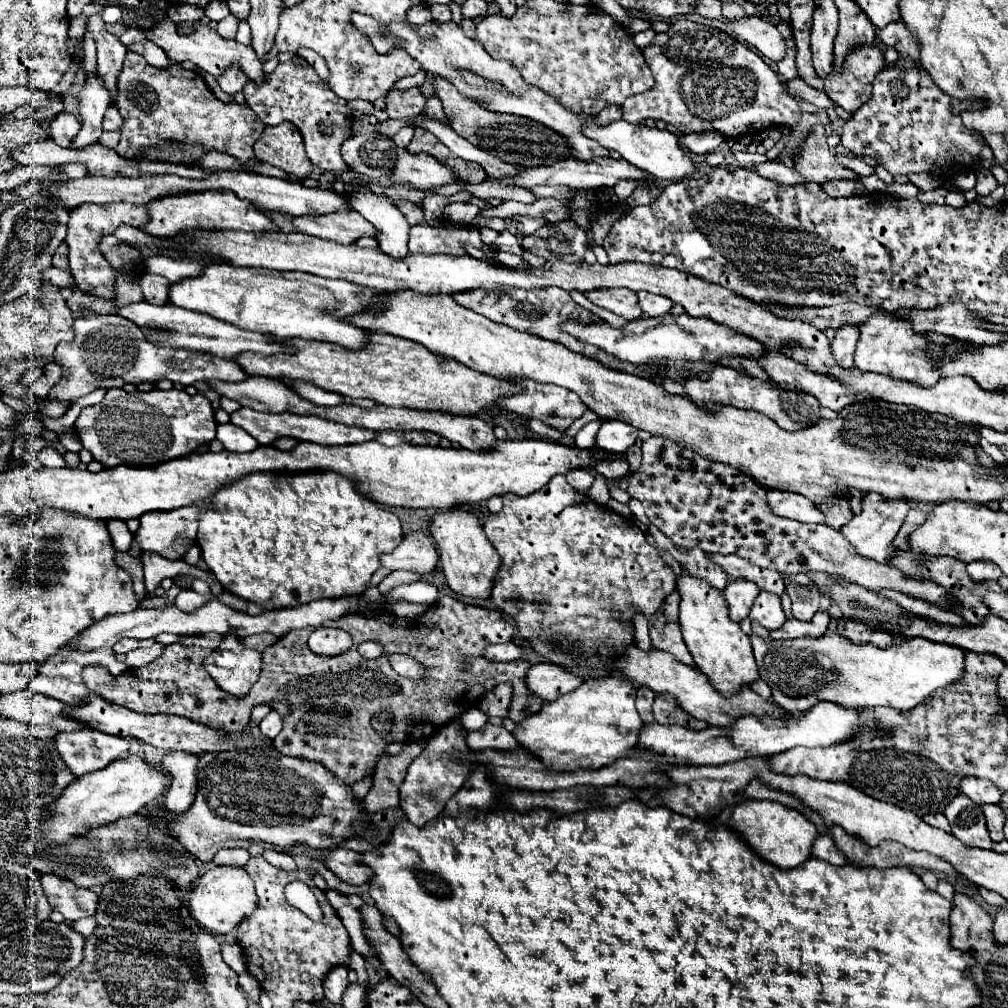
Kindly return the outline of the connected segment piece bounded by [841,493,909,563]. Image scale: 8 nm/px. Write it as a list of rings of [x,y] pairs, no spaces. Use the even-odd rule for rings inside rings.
[[[867,493],[867,497],[861,501],[863,509],[859,515],[855,515],[843,529],[841,533],[845,535],[845,539],[861,553],[861,555],[867,555],[871,559],[879,559],[879,563],[887,561],[887,557],[891,555],[893,547],[893,539],[899,531],[899,527],[903,525],[905,517],[907,517],[907,511],[909,511],[909,501],[907,499],[887,499],[879,493]],[[895,513],[901,513],[895,515]]]

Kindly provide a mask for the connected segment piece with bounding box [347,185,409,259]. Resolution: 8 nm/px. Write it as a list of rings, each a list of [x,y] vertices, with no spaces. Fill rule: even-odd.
[[[355,185],[347,191],[351,207],[379,231],[379,249],[387,255],[407,255],[409,241],[409,223],[401,211],[385,197],[379,197],[369,191],[365,185]]]

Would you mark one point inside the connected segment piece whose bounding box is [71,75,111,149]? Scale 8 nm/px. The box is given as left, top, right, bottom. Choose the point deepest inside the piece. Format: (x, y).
(93, 101)

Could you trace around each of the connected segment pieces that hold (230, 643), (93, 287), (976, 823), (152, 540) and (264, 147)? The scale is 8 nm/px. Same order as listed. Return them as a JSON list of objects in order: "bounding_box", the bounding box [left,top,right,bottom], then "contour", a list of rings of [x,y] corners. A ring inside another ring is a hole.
[{"bounding_box":[203,635,261,697],"contour":[[[225,635],[219,649],[213,651],[203,667],[219,689],[233,697],[245,697],[261,673],[261,653],[243,647],[235,635]]]},{"bounding_box":[67,203,149,299],"contour":[[[85,203],[83,207],[71,209],[71,221],[67,225],[67,247],[69,247],[69,267],[73,277],[77,279],[77,287],[85,293],[113,299],[115,297],[115,283],[117,271],[107,263],[103,253],[99,251],[99,241],[105,235],[115,233],[115,229],[125,223],[131,227],[143,227],[149,221],[145,205],[131,205],[131,203]]]},{"bounding_box":[943,795,993,849],"contour":[[[957,795],[943,813],[951,823],[951,833],[961,843],[965,843],[967,847],[979,847],[979,849],[993,847],[981,805],[973,803],[965,795]]]},{"bounding_box":[135,505,199,559],"contour":[[[189,505],[183,509],[173,509],[173,511],[151,511],[143,515],[139,521],[139,531],[135,533],[135,539],[139,543],[141,551],[155,551],[163,555],[165,559],[183,559],[185,551],[195,543],[197,537],[197,523],[199,523],[199,505]]]},{"bounding_box":[255,121,313,179],"contour":[[[287,121],[275,127],[265,127],[261,139],[255,141],[255,157],[295,175],[297,179],[307,179],[313,171],[313,163],[303,151],[299,131],[295,131],[295,125]]]}]

